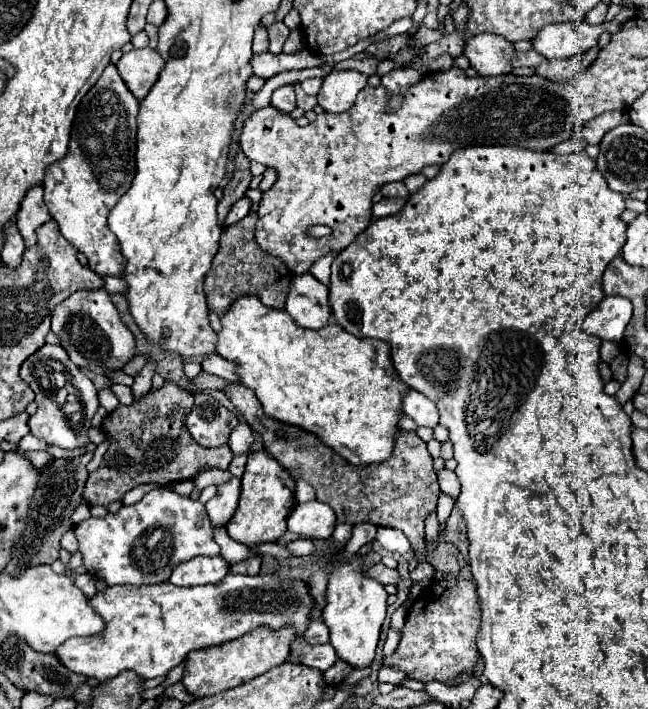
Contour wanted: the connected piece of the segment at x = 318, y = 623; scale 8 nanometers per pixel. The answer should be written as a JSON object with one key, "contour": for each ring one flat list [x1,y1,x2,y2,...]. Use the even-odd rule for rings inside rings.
{"contour":[[313,620,307,630,307,642,309,644,327,644,331,638,329,628,323,624,323,620]]}

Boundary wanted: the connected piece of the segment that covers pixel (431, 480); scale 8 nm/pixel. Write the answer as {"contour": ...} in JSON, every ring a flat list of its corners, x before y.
{"contour":[[233,384,225,390,229,400,243,414,245,422,257,430,265,442,265,450,295,478,305,480,317,492,317,500,329,504,335,510,337,524,361,524,371,522,375,526,389,526,401,530,411,546,415,548,417,568,411,572,411,580,419,582,423,578,433,576,433,566,425,562,425,520,437,508,439,500,439,484,433,468,433,458,427,452,427,444,415,434,407,430,395,432,395,448,387,460,381,464,369,466,351,466,341,458,335,450,331,450,319,436,301,430,299,426,289,426,285,422,277,422,261,410,255,394,245,390,241,384]]}

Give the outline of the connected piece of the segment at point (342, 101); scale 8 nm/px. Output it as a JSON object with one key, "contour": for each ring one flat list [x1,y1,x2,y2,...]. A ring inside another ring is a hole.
{"contour":[[355,70,331,72,325,76,321,92,317,94,319,104,327,112,345,112,355,104,355,96,367,86,367,76]]}

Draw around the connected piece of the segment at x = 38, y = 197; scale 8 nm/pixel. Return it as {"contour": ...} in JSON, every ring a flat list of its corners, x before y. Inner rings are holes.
{"contour":[[33,186,33,190,29,188,25,198,21,200,19,212,17,212,17,226,21,236,25,238,27,248,33,246,35,242,35,228,49,222,53,216,47,210,45,202,43,202,43,186]]}

